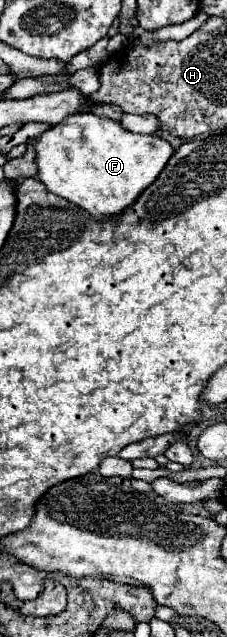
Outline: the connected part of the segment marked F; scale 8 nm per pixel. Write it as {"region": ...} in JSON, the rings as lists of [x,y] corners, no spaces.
{"region":[[[74,114],[46,130],[36,140],[38,176],[44,186],[84,208],[94,220],[114,220],[156,180],[174,148],[158,136],[144,136],[122,130],[108,118]]]}

